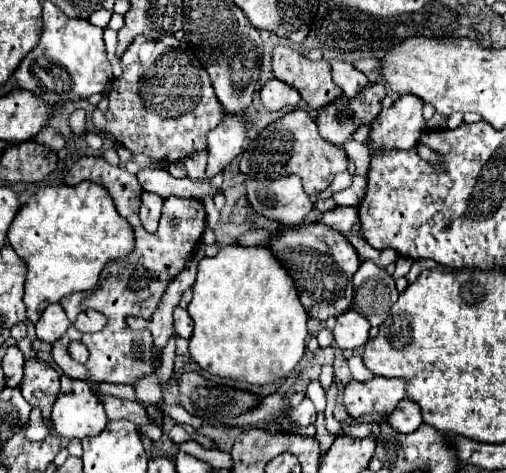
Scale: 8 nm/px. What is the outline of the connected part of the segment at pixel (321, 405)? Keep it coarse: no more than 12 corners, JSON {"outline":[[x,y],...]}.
{"outline":[[312,382],[306,396],[314,402],[318,412],[326,408],[326,394],[320,382]]}

